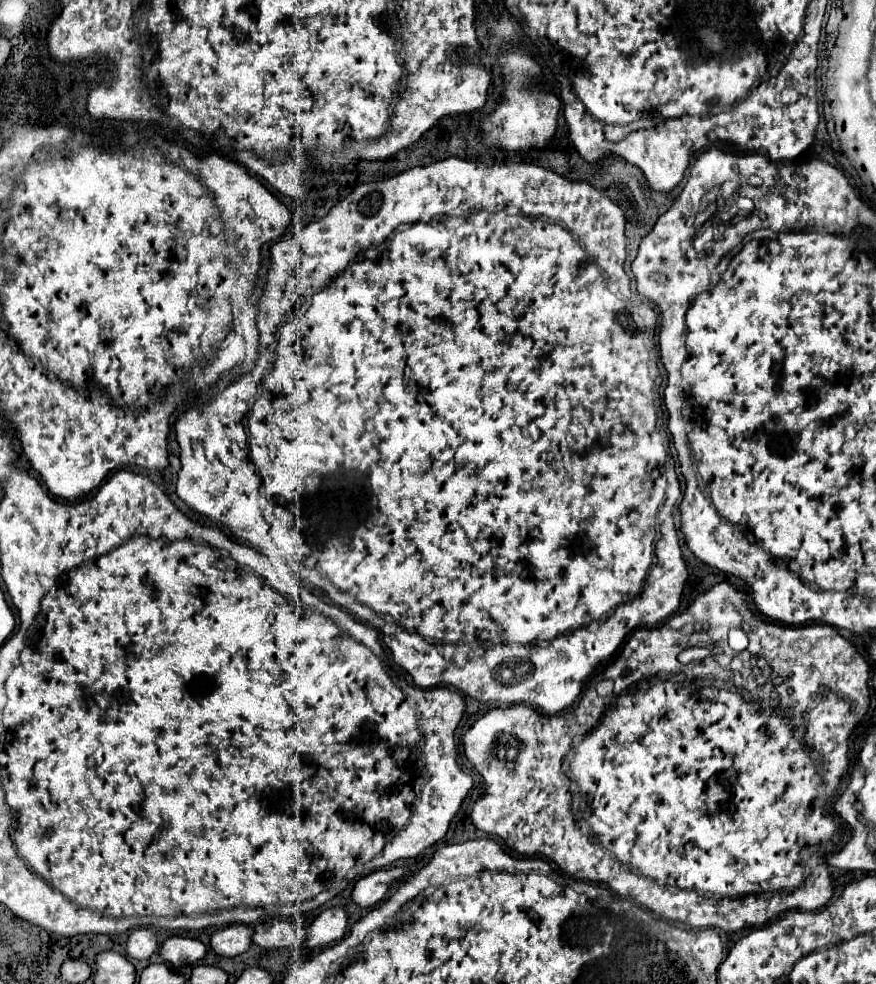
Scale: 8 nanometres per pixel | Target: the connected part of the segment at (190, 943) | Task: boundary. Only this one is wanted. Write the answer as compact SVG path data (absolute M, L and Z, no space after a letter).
M179 935L165 939L157 949L159 957L165 963L171 963L175 967L197 963L199 959L203 959L205 951L207 951L207 947L201 941L191 939L191 937L179 937Z

